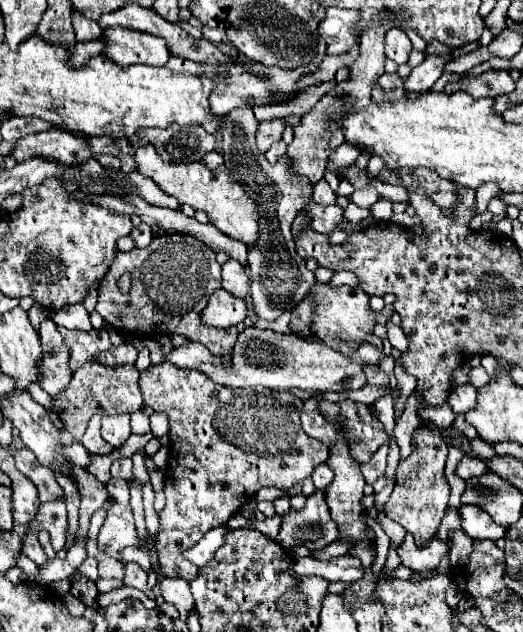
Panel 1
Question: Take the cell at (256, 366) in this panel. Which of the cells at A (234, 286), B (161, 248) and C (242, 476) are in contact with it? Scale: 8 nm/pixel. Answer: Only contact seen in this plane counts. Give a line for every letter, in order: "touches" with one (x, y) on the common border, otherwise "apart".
A: apart
B: touches (206, 347)
C: touches (223, 384)

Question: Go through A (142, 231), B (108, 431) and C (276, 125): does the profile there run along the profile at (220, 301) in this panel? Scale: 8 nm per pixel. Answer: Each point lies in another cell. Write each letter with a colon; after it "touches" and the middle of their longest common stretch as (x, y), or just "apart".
A: apart
B: apart
C: apart

